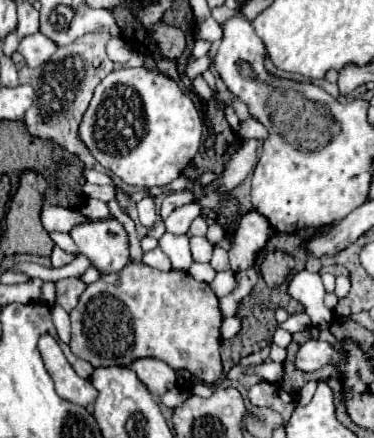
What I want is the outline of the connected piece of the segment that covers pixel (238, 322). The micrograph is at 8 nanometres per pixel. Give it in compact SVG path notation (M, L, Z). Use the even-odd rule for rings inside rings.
M239 317L225 319L223 325L221 325L221 337L223 339L231 339L233 335L237 335L241 331L241 327L243 327L243 319L239 319Z

